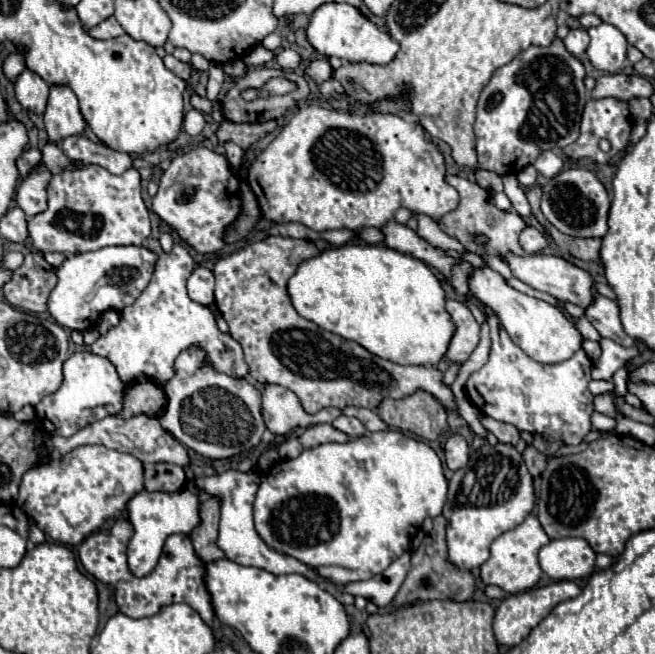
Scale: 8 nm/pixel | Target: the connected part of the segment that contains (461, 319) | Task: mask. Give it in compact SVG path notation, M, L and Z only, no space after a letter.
M446 301L446 309L456 323L456 333L450 341L446 357L454 363L464 363L476 349L480 339L480 323L462 301Z

